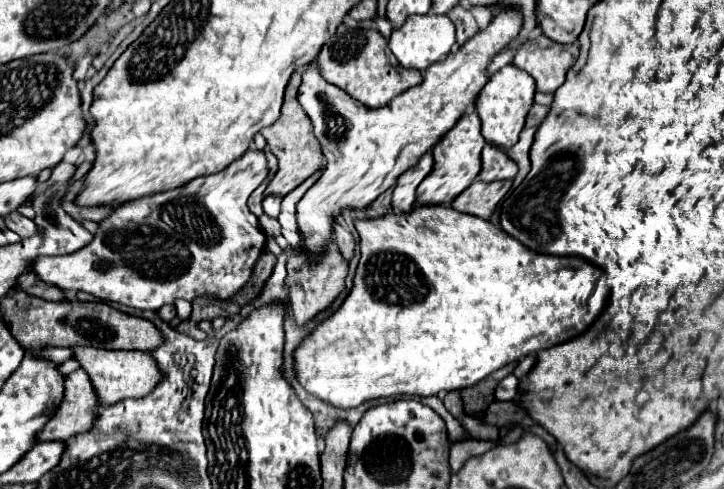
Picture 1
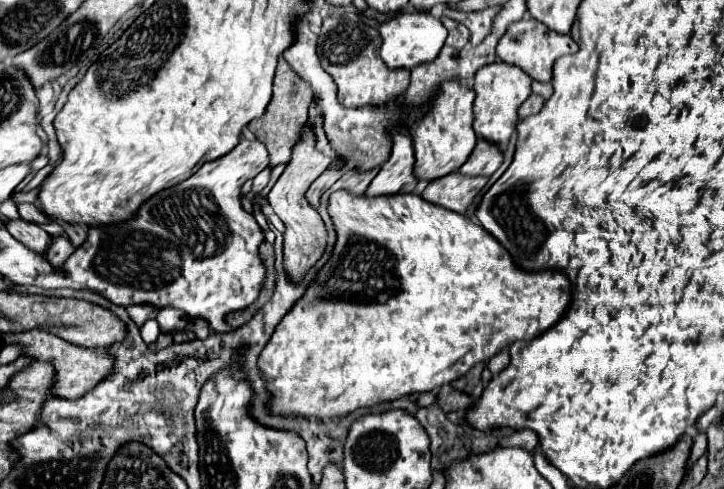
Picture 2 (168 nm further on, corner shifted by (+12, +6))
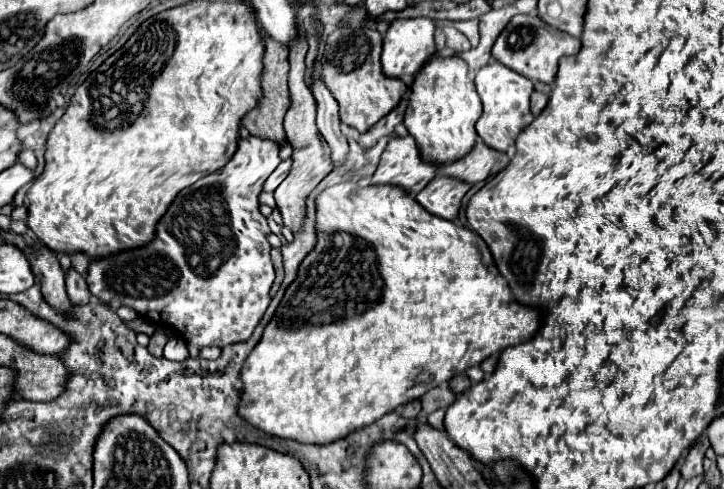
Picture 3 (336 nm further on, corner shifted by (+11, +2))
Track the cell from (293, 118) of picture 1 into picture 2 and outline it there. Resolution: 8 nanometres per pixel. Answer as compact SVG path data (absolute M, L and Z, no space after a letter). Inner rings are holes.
M278 58L278 68L276 68L276 76L274 76L274 94L272 100L264 112L264 116L252 120L248 124L248 130L254 132L254 136L266 146L268 154L270 154L270 168L278 166L278 164L286 164L292 156L292 150L296 146L296 142L300 142L302 130L306 126L308 120L308 108L314 100L314 92L308 84L304 84L296 72L292 72L292 68L288 66L288 62L284 62L284 58Z

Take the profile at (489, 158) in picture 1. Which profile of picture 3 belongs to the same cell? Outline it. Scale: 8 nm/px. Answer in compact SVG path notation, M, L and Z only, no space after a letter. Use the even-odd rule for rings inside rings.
M479 140L473 146L473 150L465 154L465 158L459 158L457 162L443 166L443 172L467 184L477 184L503 170L507 164L509 164L509 156L505 152L493 150Z

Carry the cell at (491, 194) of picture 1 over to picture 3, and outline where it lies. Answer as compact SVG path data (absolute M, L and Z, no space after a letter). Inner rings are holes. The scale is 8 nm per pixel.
M437 176L433 178L419 194L417 202L431 214L445 218L445 220L455 220L461 208L461 200L467 194L471 186L451 178L451 176Z

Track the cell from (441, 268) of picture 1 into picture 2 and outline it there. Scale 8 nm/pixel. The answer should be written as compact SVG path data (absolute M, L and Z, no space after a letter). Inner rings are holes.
M344 190L332 192L328 212L334 220L338 240L334 246L334 254L330 262L318 272L318 278L314 284L306 290L306 294L294 304L294 308L282 318L282 322L276 326L270 342L262 350L258 358L258 366L268 380L268 390L272 392L270 408L276 414L296 414L304 418L318 418L318 420L330 420L336 416L344 416L348 412L354 412L356 408L368 408L384 400L394 400L406 394L418 394L418 392L430 392L434 388L440 388L442 384L448 384L460 376L464 376L472 366L478 362L488 362L494 354L506 350L516 340L532 340L540 334L544 334L548 328L552 328L566 312L570 300L572 300L572 284L570 278L564 272L558 270L540 270L540 272L528 272L522 270L512 262L512 256L496 238L490 238L490 234L480 226L474 224L464 214L434 206L432 202L424 200L416 194L404 194L404 196L352 196Z

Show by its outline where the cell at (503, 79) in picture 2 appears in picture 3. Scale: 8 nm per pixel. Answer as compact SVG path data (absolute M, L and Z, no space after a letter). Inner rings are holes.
M491 62L489 66L483 66L475 74L475 88L483 102L483 112L475 124L475 130L487 146L505 152L515 142L517 134L533 122L533 114L529 108L529 96L533 92L533 82L513 72L511 68L503 66L501 62Z

